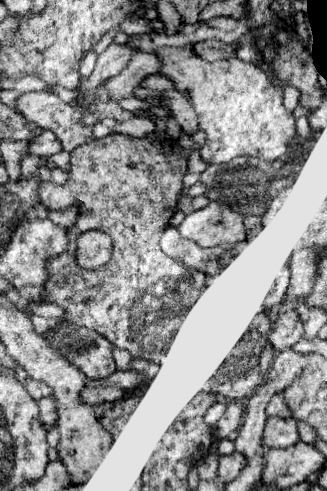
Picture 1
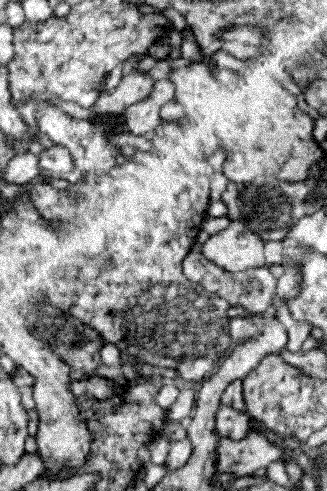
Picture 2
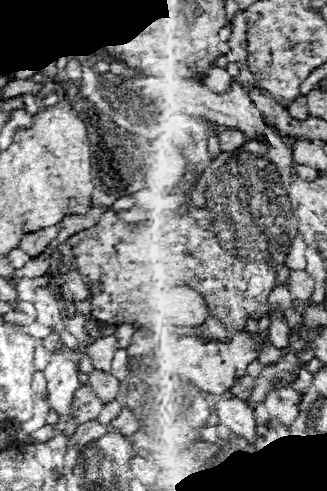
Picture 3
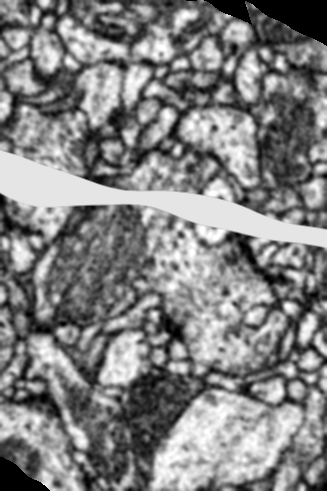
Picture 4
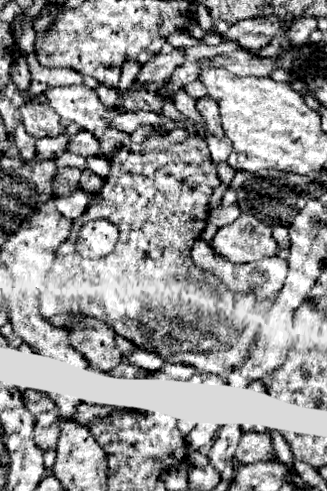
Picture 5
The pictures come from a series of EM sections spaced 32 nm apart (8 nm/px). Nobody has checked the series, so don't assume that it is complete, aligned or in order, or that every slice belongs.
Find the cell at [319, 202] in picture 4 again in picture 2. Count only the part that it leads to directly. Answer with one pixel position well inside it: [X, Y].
[24, 167]

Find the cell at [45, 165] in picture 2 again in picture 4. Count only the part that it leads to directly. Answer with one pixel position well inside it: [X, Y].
[293, 255]

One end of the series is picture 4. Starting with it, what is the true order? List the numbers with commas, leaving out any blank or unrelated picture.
4, 3, 5, 1, 2

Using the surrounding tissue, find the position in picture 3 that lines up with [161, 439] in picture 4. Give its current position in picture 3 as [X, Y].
[89, 140]

